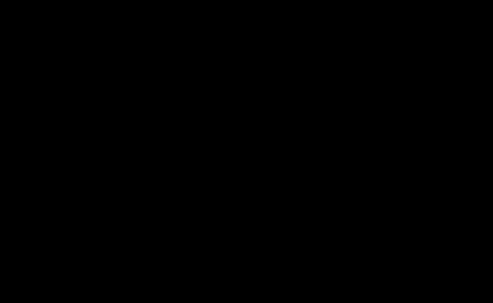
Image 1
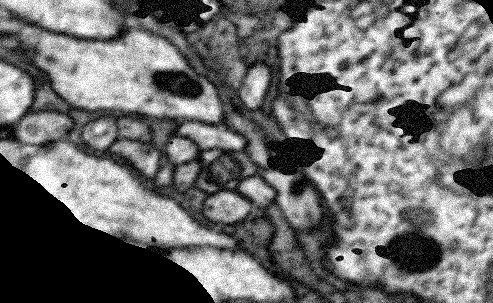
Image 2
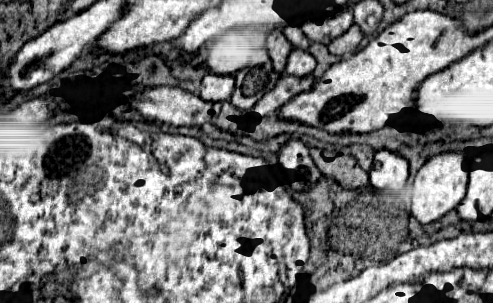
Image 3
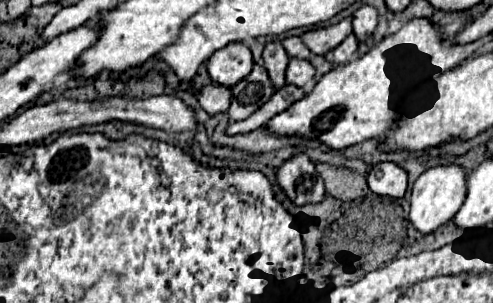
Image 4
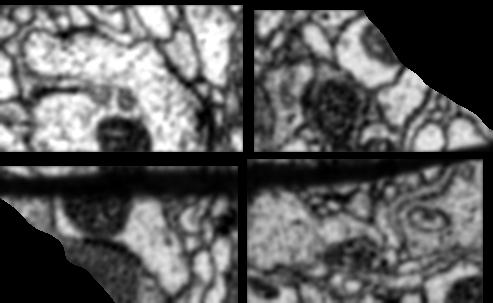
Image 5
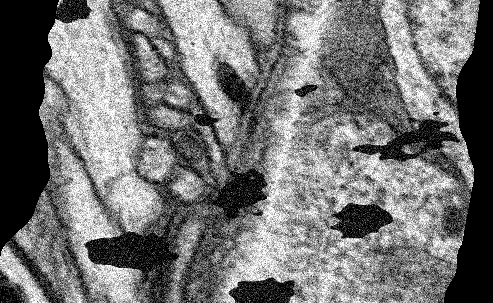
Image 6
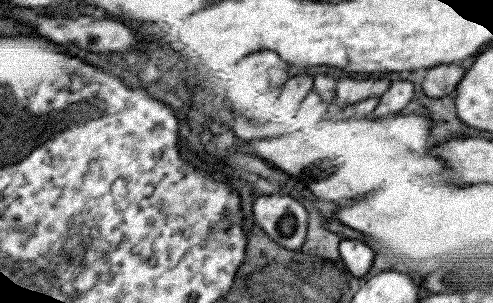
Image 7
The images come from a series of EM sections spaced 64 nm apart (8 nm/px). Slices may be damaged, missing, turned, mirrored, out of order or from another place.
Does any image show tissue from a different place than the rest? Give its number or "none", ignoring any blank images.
5

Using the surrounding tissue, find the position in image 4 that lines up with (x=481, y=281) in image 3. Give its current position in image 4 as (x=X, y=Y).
(x=484, y=282)

